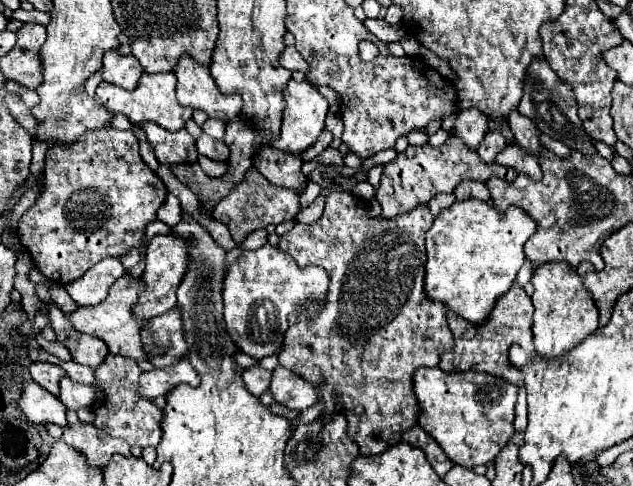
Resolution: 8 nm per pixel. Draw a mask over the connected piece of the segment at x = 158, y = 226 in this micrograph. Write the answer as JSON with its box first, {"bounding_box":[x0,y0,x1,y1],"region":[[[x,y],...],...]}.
{"bounding_box":[140,220,170,264],"region":[[[154,220],[154,222],[150,222],[150,226],[146,226],[146,232],[144,232],[146,240],[144,240],[144,244],[142,244],[142,250],[144,250],[144,252],[142,252],[142,256],[140,256],[140,262],[142,262],[142,264],[146,264],[144,254],[146,254],[146,246],[148,246],[150,238],[156,236],[156,234],[168,234],[168,232],[170,232],[170,226],[164,224],[162,220]]]}

